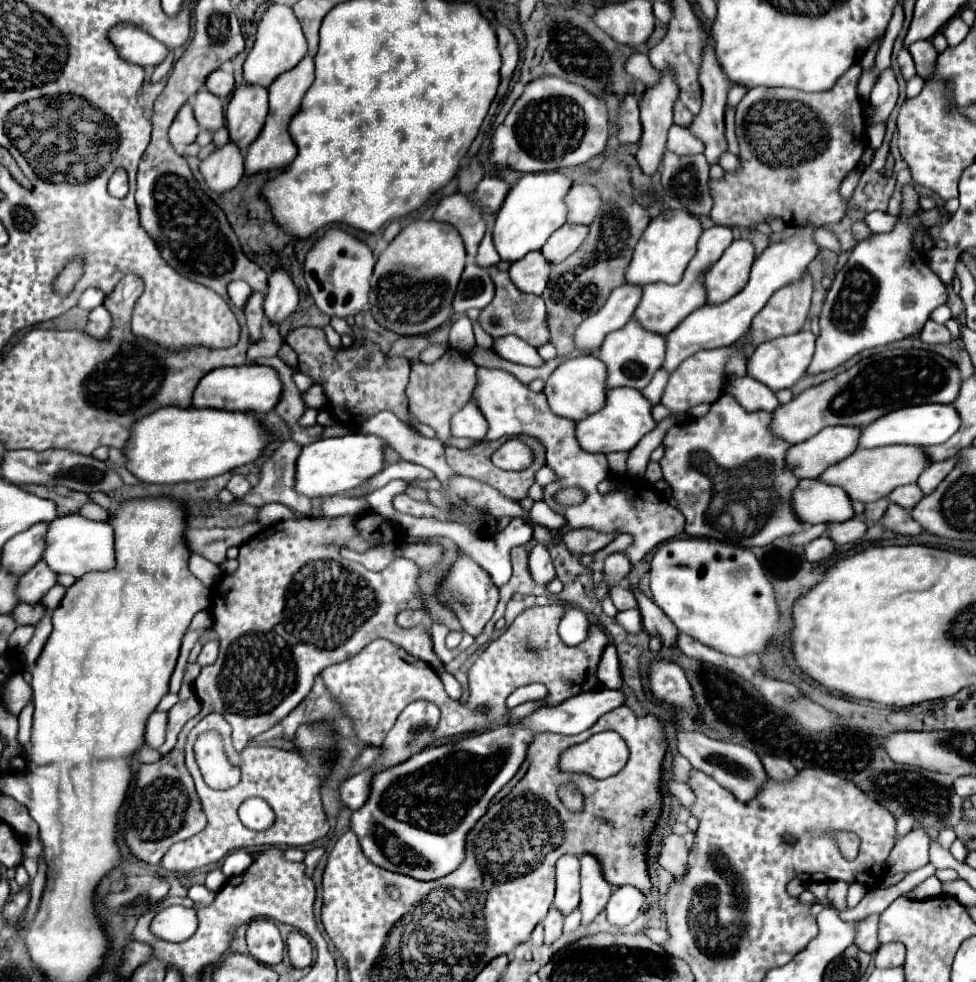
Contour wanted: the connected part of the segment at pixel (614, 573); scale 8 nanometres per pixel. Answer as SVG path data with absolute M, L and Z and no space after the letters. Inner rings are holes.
M610 554L606 560L604 560L604 582L606 586L620 586L620 584L628 584L628 576L630 576L630 562L626 560L624 554Z

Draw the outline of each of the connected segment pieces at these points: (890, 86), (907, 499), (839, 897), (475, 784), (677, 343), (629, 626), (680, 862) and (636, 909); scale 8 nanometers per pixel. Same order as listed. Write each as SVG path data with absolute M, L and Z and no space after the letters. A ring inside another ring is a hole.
M888 68L874 82L874 88L872 88L872 94L870 94L868 102L872 106L876 106L876 116L872 120L868 120L868 124L886 122L886 118L894 110L896 98L898 98L898 82L896 82L894 72Z
M914 482L914 484L900 486L900 488L896 488L896 490L892 490L892 492L888 494L888 500L890 500L890 502L900 504L900 506L906 508L906 510L912 510L912 506L918 504L922 498L924 498L924 494L922 494L922 490L918 488L916 482Z
M832 882L830 886L828 886L828 900L838 908L838 910L848 910L848 906L846 906L846 900L844 900L844 896L846 896L846 890L848 890L848 884L844 884L844 882Z
M594 690L582 692L560 706L540 708L530 718L516 726L504 724L498 730L488 730L482 734L468 736L454 744L430 746L428 750L384 770L378 770L370 780L370 794L362 808L352 812L350 830L358 836L364 854L380 868L408 874L418 880L436 880L456 870L464 860L464 836L466 832L484 816L490 800L496 792L516 774L522 760L526 758L526 748L536 732L558 732L558 734L580 734L590 728L602 714L622 706L626 694L622 690Z
M806 224L806 226L796 228L796 234L790 240L784 240L780 244L770 244L764 250L764 254L754 262L750 280L742 292L732 296L728 302L714 304L714 306L706 304L706 306L694 310L690 316L686 316L686 320L682 320L678 324L678 328L674 328L670 334L666 334L666 358L664 358L662 368L666 372L674 372L688 356L694 356L700 350L724 348L724 346L734 344L746 332L746 328L750 328L752 318L762 310L762 306L768 302L768 298L778 288L802 280L802 276L808 270L808 264L818 254L818 244L812 238L812 230L814 228L810 224Z
M618 612L618 614L628 614L628 616L624 616L624 620L620 620L622 616L616 618L618 624L622 628L626 628L626 632L630 632L632 636L638 636L642 632L642 616L640 616L640 612Z
M670 834L664 838L662 850L660 850L660 866L672 874L674 880L682 880L688 870L688 852L690 848L686 846L684 838L678 834Z
M630 886L616 888L606 904L608 922L618 928L630 924L640 914L640 908L644 906L644 902L646 902L646 896L642 896L642 892L638 892L636 888L630 888Z

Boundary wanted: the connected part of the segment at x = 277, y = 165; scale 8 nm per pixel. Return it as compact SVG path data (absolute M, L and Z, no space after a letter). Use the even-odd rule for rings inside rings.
M304 56L298 66L294 66L290 72L284 72L282 76L278 76L278 80L274 80L274 84L268 88L270 112L268 112L266 124L264 124L258 140L254 140L254 144L250 144L250 148L246 152L244 176L254 176L258 172L270 172L270 170L284 170L286 166L290 166L294 162L294 158L298 156L298 146L294 144L292 136L288 134L288 126L290 126L292 118L298 114L302 98L312 82L314 82L314 60L310 56Z

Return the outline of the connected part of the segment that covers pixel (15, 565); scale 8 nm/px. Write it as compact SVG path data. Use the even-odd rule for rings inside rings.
M42 522L8 540L2 550L2 568L12 576L26 574L42 558L44 534L46 524Z

